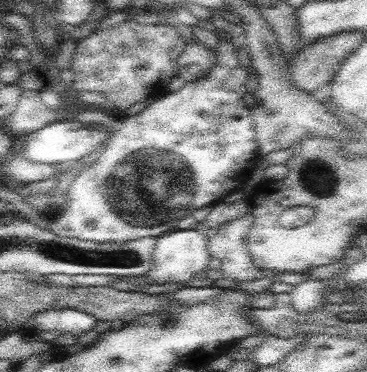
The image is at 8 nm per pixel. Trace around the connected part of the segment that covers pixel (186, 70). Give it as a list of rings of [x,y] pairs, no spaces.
[[[196,43],[185,45],[177,58],[177,76],[190,83],[206,76],[215,63],[215,51],[206,49]]]

